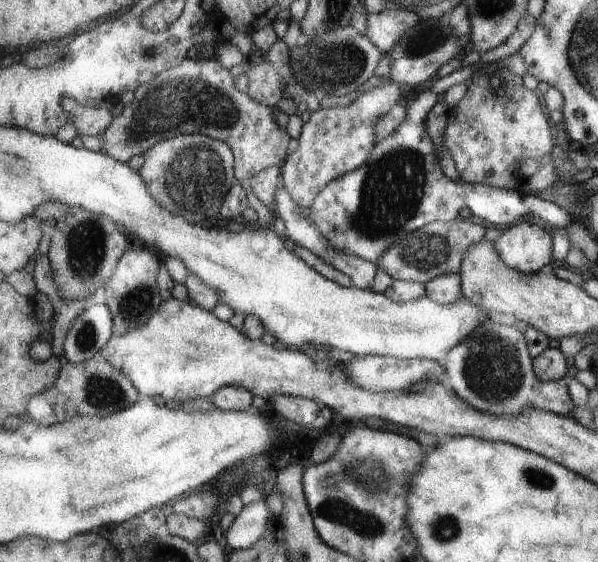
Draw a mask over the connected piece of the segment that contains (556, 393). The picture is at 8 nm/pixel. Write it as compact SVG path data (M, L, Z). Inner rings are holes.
M483 318L481 326L473 332L475 334L469 334L465 342L453 346L441 364L445 370L441 380L447 378L447 384L457 398L473 410L493 416L514 417L521 414L521 410L543 410L559 416L571 414L573 404L563 377L559 381L543 382L533 374L532 358L527 352L525 340L521 338L523 330Z

